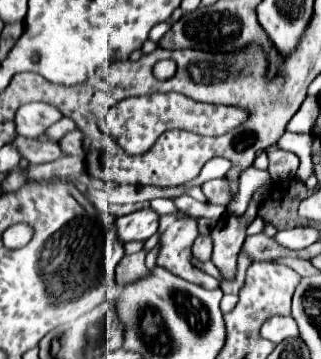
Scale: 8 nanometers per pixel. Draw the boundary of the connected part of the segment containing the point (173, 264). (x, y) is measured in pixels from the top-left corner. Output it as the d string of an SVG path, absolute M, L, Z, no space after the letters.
M161 216L159 232L161 232L161 254L157 258L159 266L165 266L173 274L193 284L199 284L203 288L209 288L209 290L219 288L219 280L205 274L193 264L191 248L193 248L195 238L199 236L195 220Z

